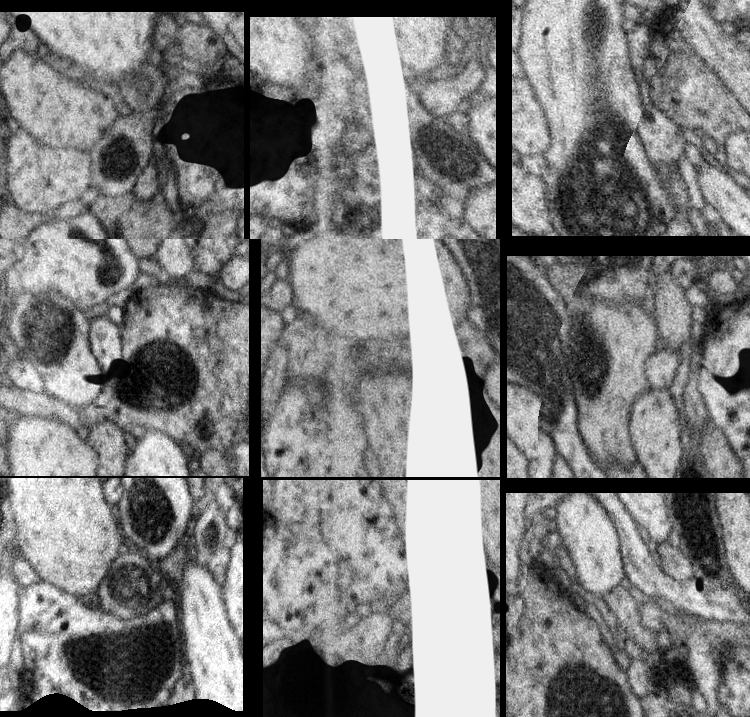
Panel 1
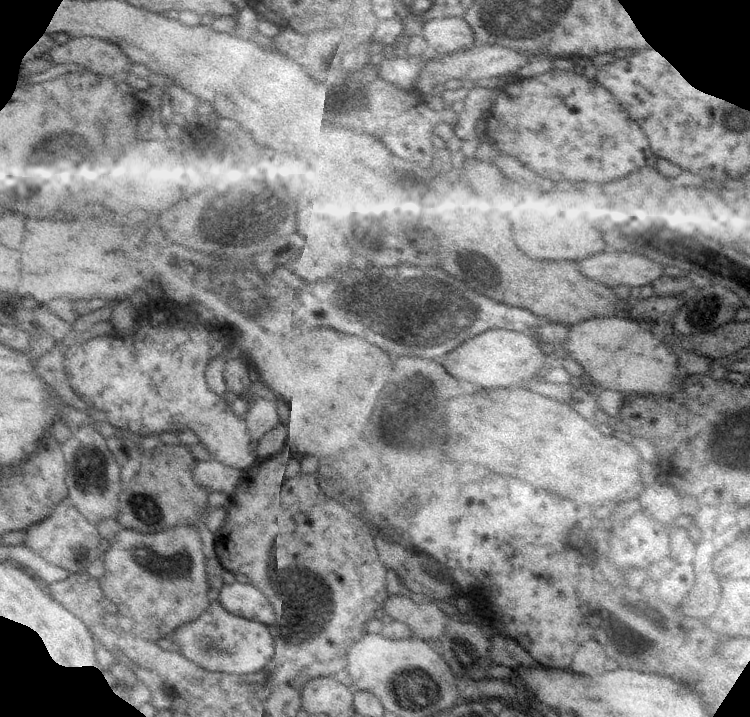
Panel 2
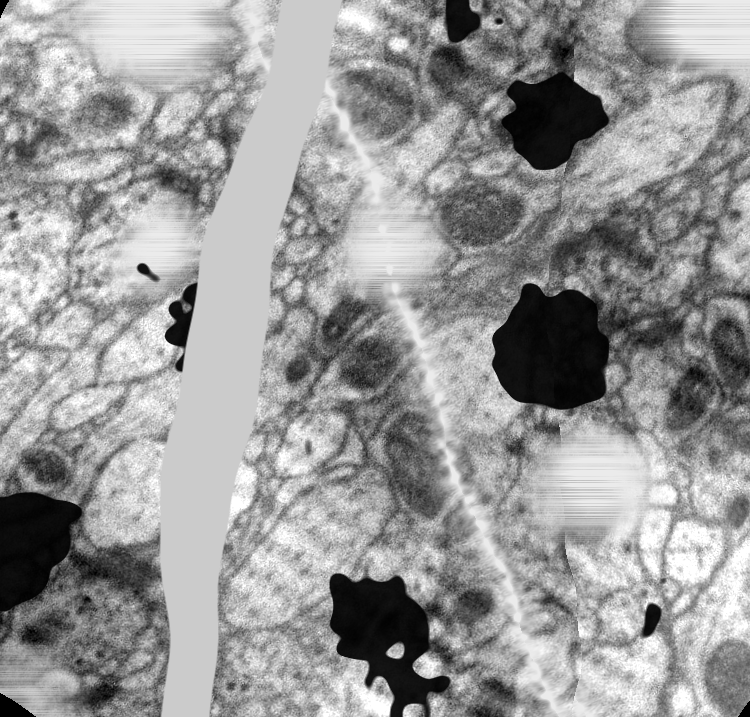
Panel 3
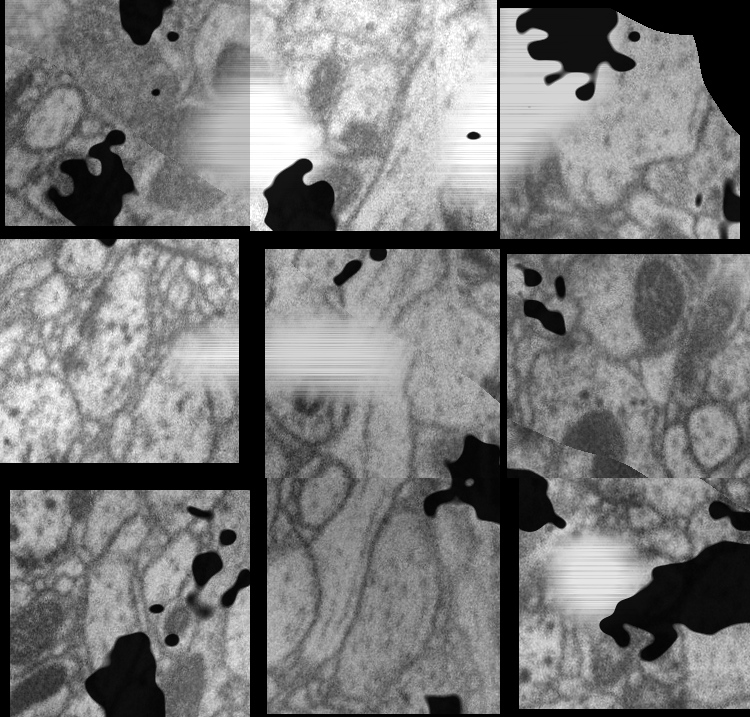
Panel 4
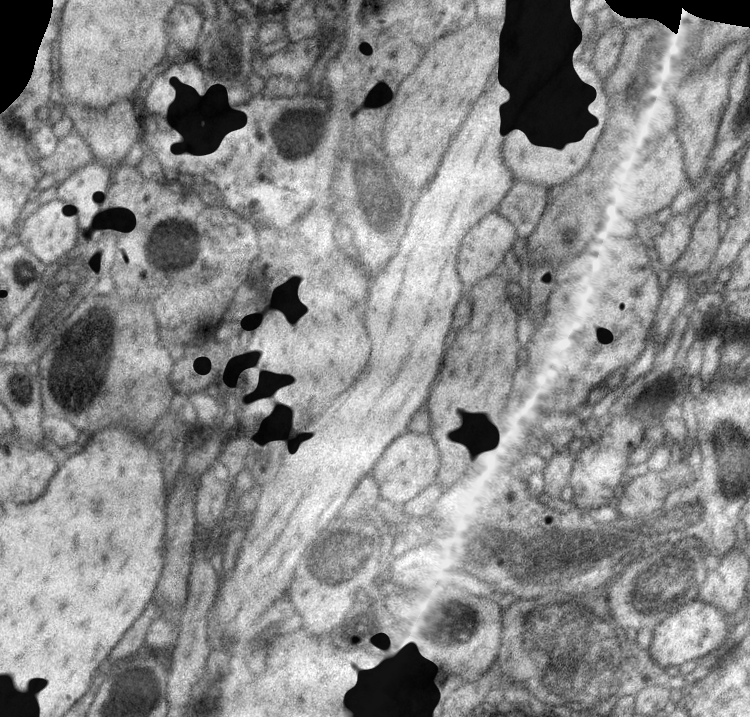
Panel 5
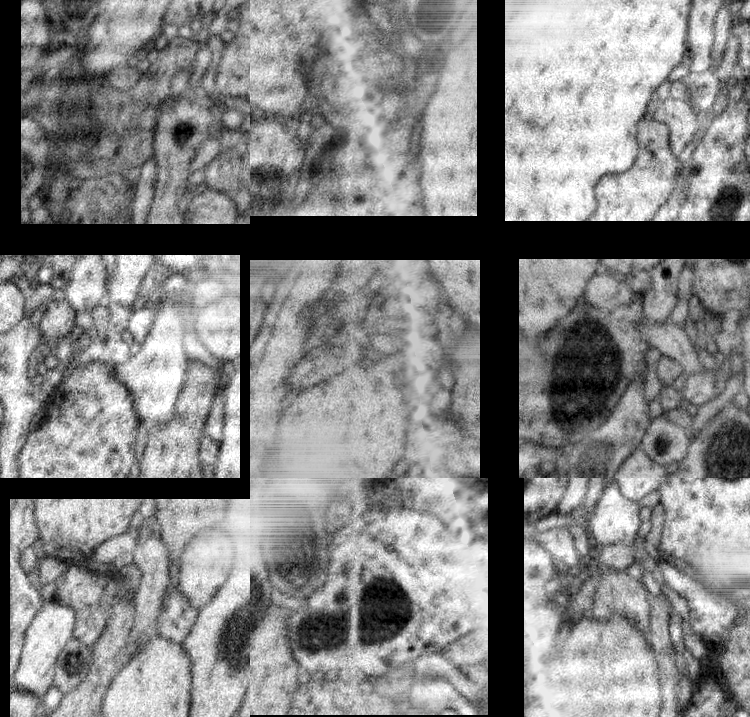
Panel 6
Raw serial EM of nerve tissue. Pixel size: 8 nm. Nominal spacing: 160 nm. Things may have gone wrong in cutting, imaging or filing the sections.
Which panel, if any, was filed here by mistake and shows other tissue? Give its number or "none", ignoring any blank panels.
none

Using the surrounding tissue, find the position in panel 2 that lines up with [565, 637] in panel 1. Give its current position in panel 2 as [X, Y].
[666, 418]

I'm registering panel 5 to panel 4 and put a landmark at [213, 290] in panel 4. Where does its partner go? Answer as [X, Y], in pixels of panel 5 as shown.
[528, 440]

